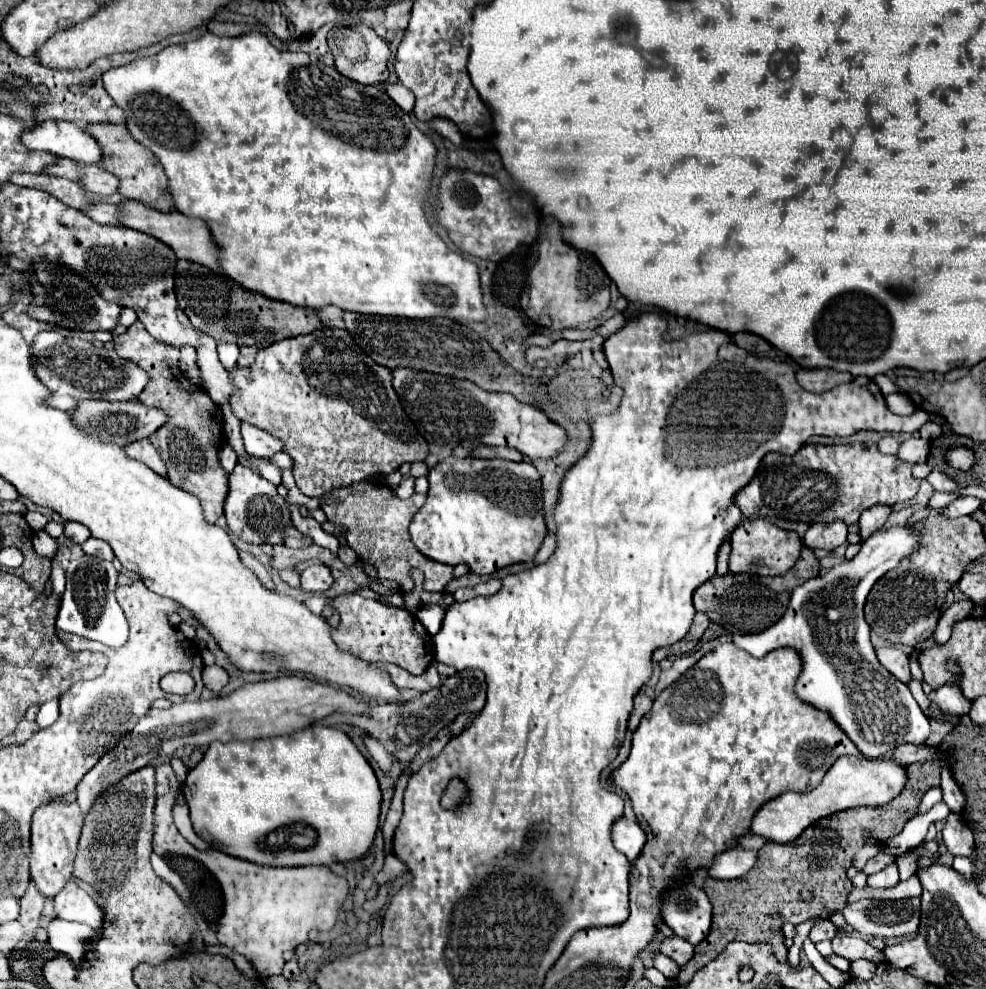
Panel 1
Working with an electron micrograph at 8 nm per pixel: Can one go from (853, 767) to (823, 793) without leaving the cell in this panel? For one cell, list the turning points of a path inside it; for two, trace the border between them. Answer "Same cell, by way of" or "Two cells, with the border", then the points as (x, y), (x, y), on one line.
Same cell, by way of (833, 778)

